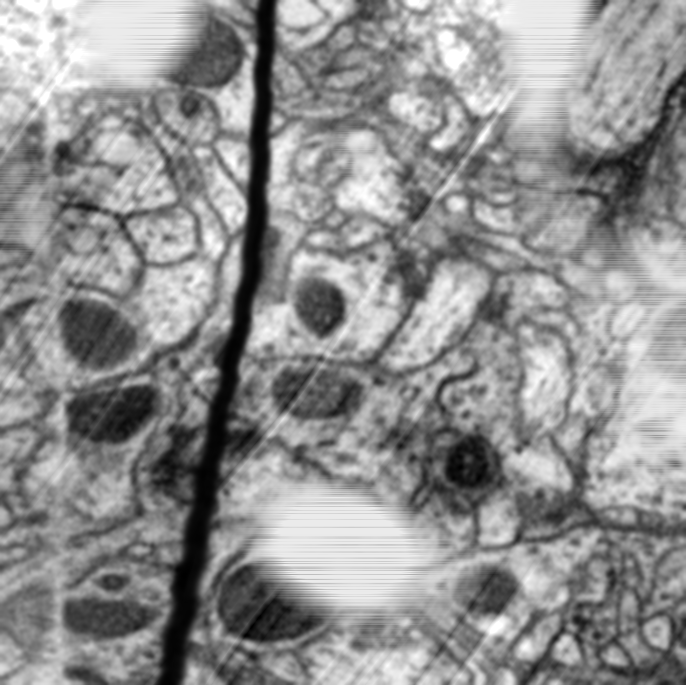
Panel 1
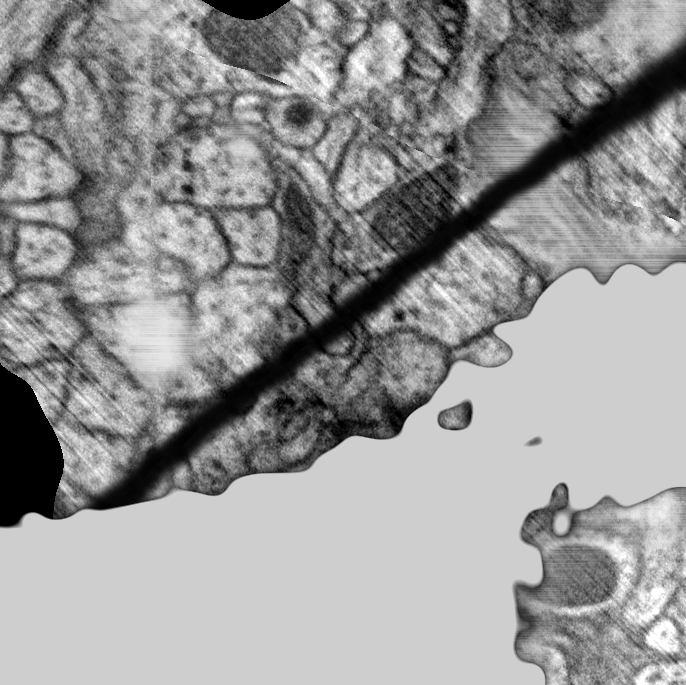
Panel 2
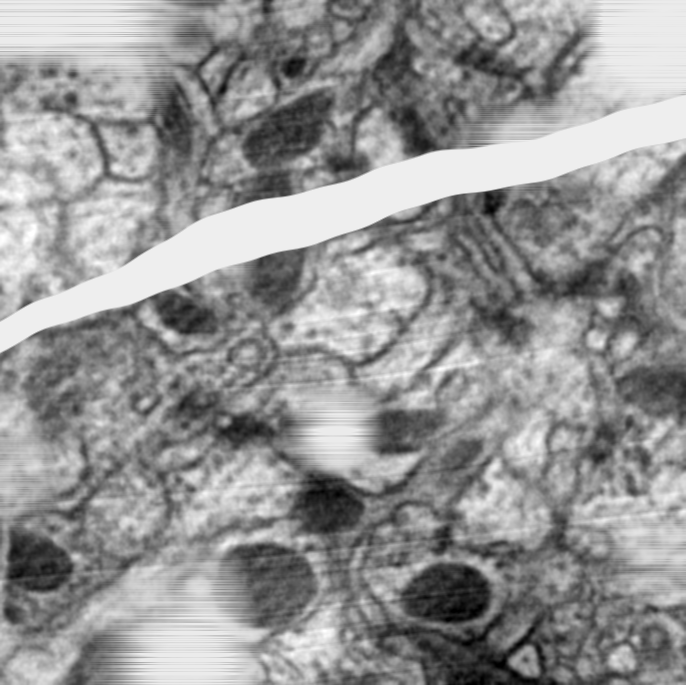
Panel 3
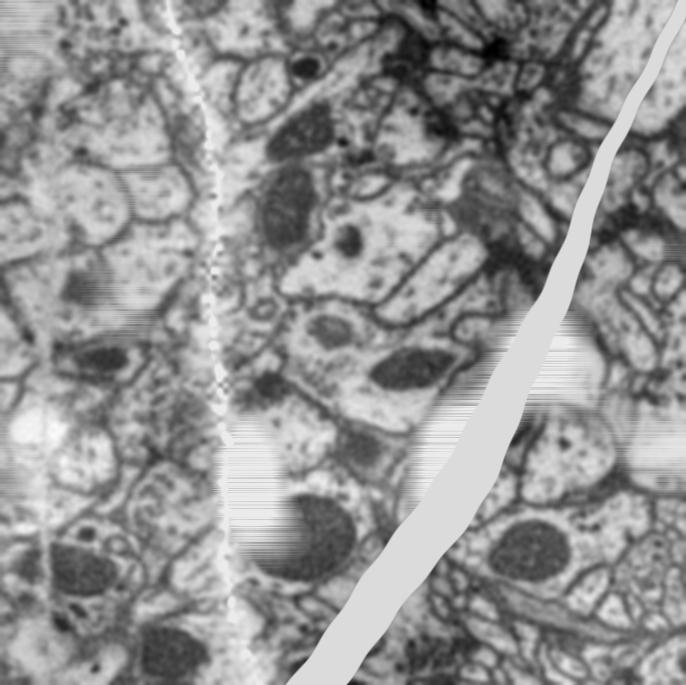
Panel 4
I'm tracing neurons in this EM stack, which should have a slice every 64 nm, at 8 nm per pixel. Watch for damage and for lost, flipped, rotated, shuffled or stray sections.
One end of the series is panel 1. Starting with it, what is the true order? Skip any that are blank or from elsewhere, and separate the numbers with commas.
1, 4, 3, 2

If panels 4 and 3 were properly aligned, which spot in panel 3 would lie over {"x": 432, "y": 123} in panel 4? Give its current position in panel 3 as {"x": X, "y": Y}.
{"x": 409, "y": 130}

